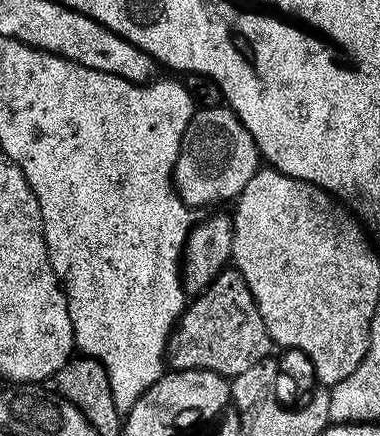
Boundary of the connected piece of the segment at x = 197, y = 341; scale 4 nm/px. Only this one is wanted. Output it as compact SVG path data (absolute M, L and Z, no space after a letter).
M228 269L198 296L199 299L190 304L183 312L175 334L169 344L169 367L171 371L212 371L224 377L234 377L245 373L249 369L260 366L270 351L273 344L265 323L259 313L259 306L255 303L249 285L244 281L239 272Z

